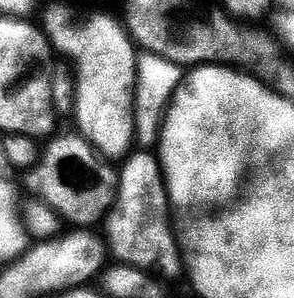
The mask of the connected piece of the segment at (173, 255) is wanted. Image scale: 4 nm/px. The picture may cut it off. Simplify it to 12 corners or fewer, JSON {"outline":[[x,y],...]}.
{"outline":[[153,151],[121,161],[104,243],[119,265],[183,275]]}

